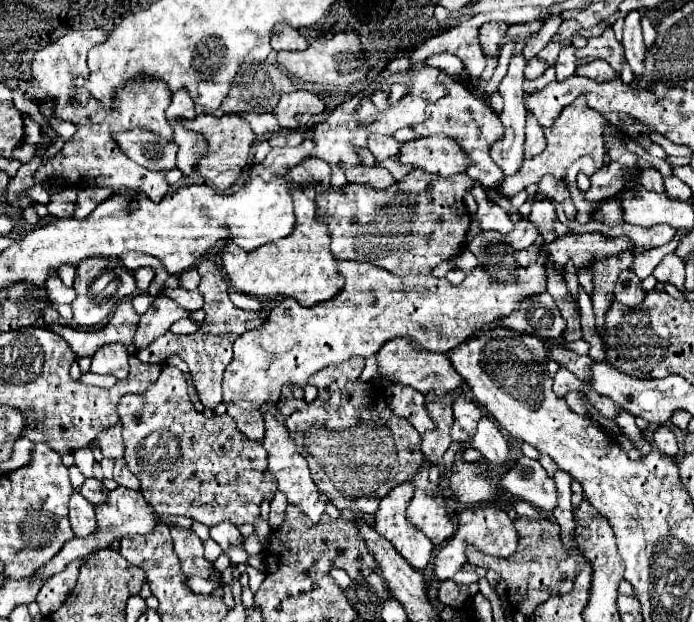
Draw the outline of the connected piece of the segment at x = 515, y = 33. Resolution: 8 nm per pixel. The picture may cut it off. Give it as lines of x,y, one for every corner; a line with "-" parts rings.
526,22
526,24
514,24
508,28
506,32
506,38
502,40
502,44
510,38
516,38
516,40
522,40
526,34
532,34
532,32
538,32
542,28
542,22

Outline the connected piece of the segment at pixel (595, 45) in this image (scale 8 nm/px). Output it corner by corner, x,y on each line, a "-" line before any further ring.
610,26
604,30
602,36
590,38
584,48
576,50
577,59
602,58
602,60
610,62
610,64
616,68
618,74
620,74
620,70
622,70
622,54
624,54
622,44
616,40
616,36
614,36
614,32
612,32

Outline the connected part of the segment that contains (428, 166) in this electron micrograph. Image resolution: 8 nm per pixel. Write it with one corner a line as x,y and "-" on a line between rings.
430,136
404,142
396,158
400,164
422,168
438,176
458,174
468,166
466,156
448,136

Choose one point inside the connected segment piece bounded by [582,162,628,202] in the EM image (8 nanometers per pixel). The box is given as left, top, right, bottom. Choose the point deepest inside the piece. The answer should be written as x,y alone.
606,181

